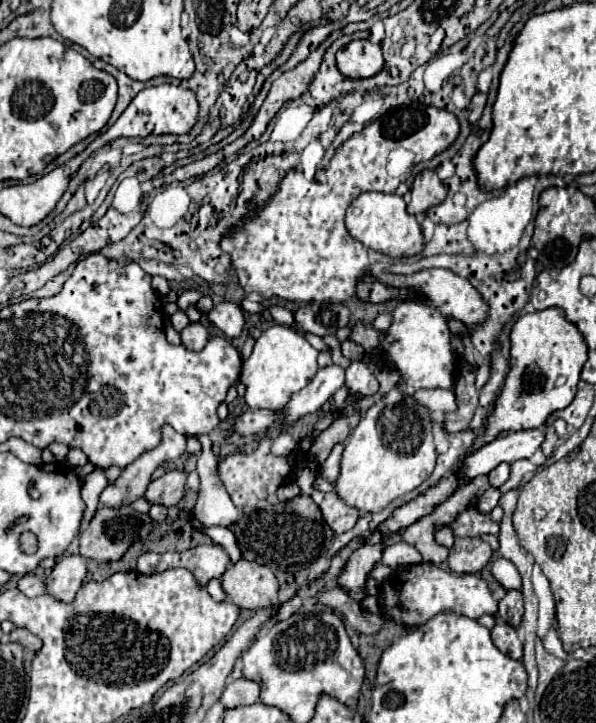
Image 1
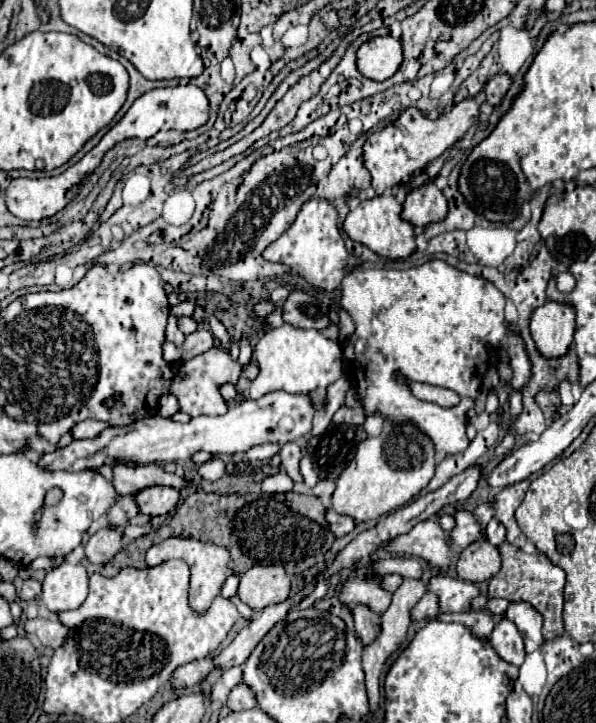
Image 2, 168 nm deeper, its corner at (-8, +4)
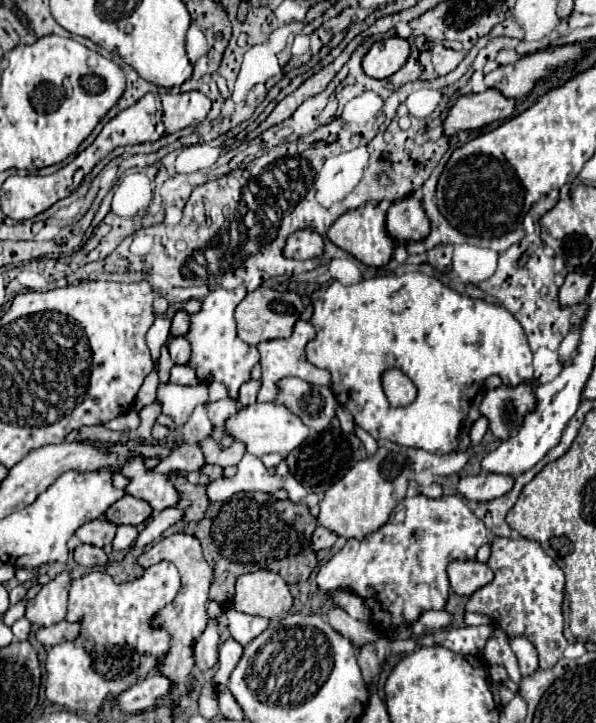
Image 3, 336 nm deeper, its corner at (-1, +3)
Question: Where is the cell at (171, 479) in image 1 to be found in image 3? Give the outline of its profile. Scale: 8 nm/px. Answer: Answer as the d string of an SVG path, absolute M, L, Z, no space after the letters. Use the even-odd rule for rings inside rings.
M125 494L121 500L117 500L105 512L105 520L111 524L117 524L117 526L121 526L121 524L139 526L149 516L151 516L151 506L139 498L133 498L131 494Z

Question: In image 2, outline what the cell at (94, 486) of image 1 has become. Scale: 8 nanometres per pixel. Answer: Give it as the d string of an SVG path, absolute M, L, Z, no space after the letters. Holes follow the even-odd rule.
M114 465L112 471L114 471L112 485L116 487L116 491L124 491L124 493L134 493L150 485L172 485L176 489L188 485L184 477L178 477L174 473L164 473L160 465L142 465L136 469Z

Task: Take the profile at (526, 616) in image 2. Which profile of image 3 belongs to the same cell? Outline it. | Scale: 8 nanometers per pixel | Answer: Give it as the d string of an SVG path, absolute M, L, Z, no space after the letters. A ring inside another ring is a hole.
M513 638L513 640L511 640L511 648L513 648L515 656L517 656L521 676L523 676L523 678L531 676L531 674L539 668L535 646L533 646L527 638Z

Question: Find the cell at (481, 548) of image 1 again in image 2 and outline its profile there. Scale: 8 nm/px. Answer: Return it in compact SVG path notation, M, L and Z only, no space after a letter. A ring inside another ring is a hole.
M478 539L468 545L456 563L458 577L464 581L480 583L500 571L500 553L488 539Z

